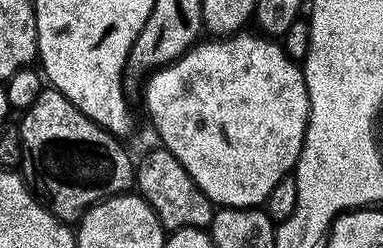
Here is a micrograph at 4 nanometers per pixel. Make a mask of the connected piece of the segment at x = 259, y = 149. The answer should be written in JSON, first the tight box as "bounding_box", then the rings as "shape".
{"bounding_box":[143,31,311,208],"shape":[[[239,31],[231,36],[209,39],[208,42],[206,42],[207,40],[199,42],[181,56],[179,60],[173,61],[171,65],[166,65],[155,75],[149,76],[143,86],[143,88],[145,87],[146,109],[161,139],[159,141],[161,146],[168,149],[182,163],[182,167],[185,167],[187,174],[194,179],[194,183],[198,184],[199,190],[212,201],[213,206],[219,208],[257,208],[265,204],[272,190],[281,180],[289,176],[289,173],[295,168],[297,159],[303,153],[305,131],[308,128],[309,111],[311,109],[303,68],[299,64],[292,65],[291,59],[284,54],[284,49],[280,46],[281,42],[279,40],[261,35],[256,31],[246,32]]]}

